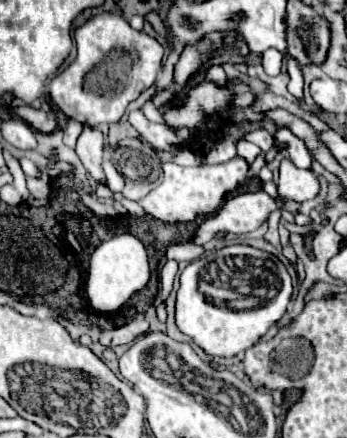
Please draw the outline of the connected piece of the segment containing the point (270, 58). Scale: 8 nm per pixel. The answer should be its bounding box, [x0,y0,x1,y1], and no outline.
[262,49,282,75]

